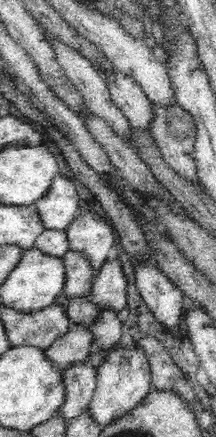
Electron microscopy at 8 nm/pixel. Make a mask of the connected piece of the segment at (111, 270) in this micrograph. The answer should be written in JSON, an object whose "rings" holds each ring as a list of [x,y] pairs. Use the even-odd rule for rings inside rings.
{"rings":[[[107,262],[97,271],[88,300],[100,310],[120,312],[127,305],[128,281],[121,262]]]}

